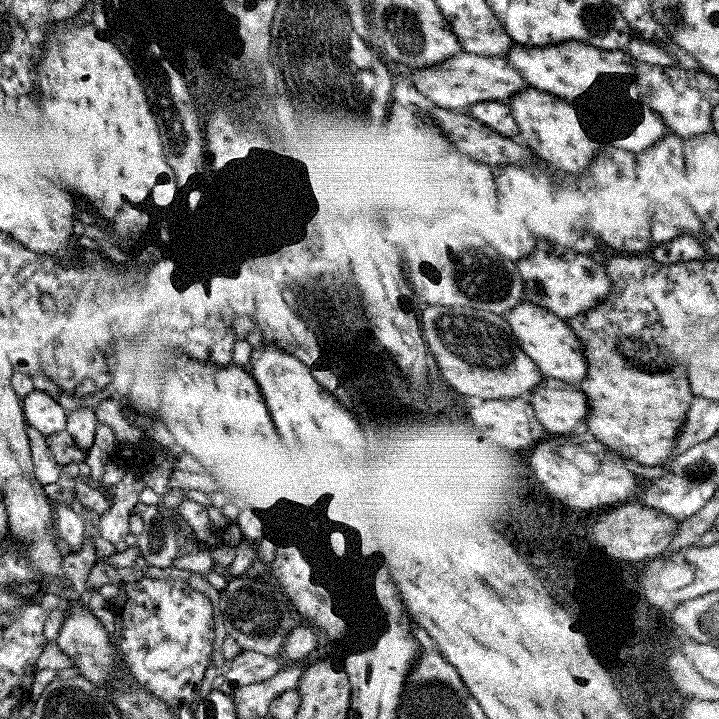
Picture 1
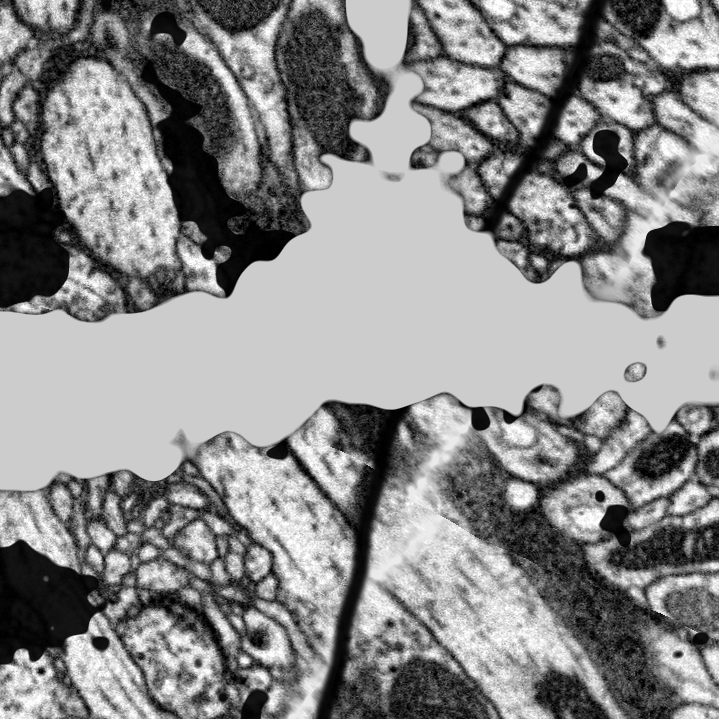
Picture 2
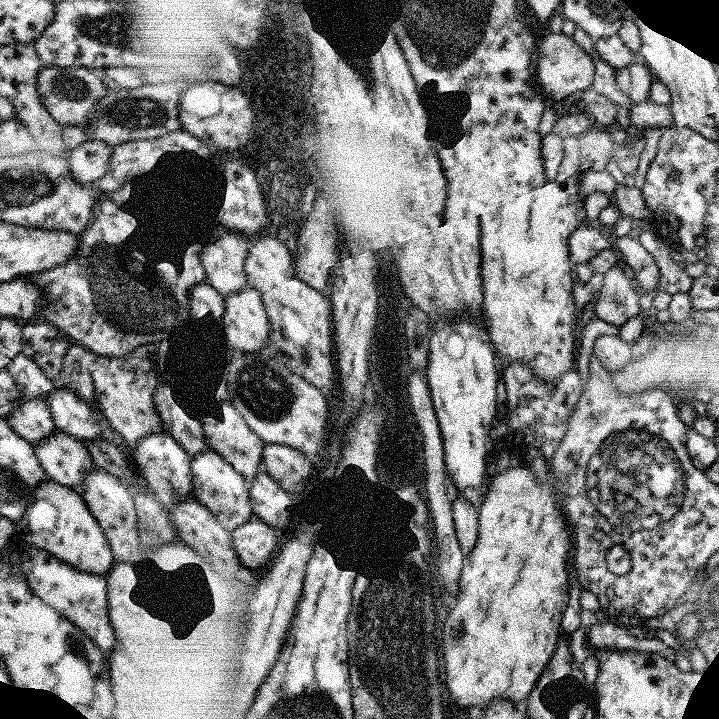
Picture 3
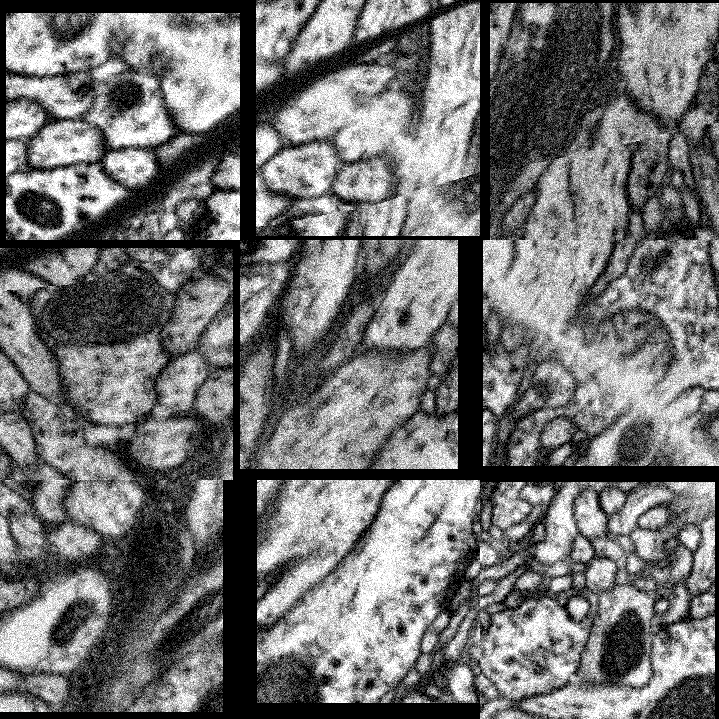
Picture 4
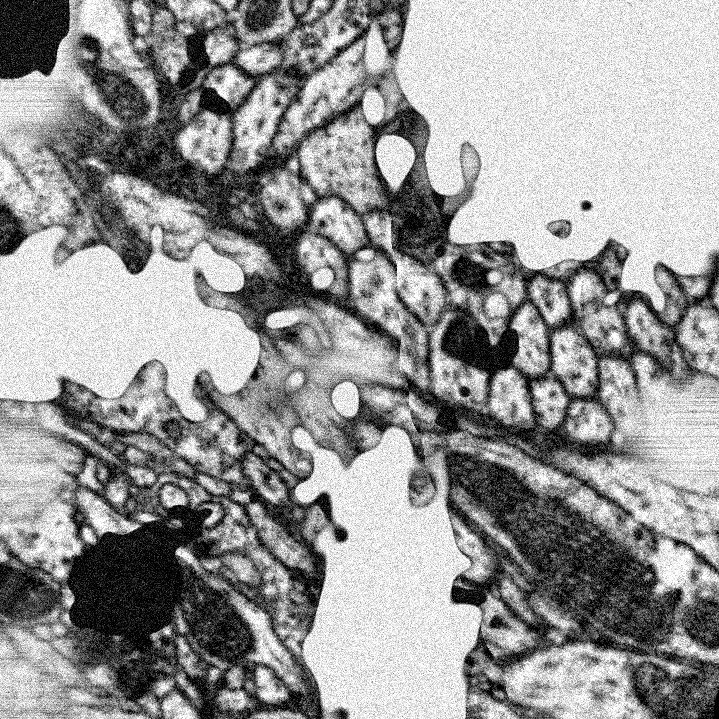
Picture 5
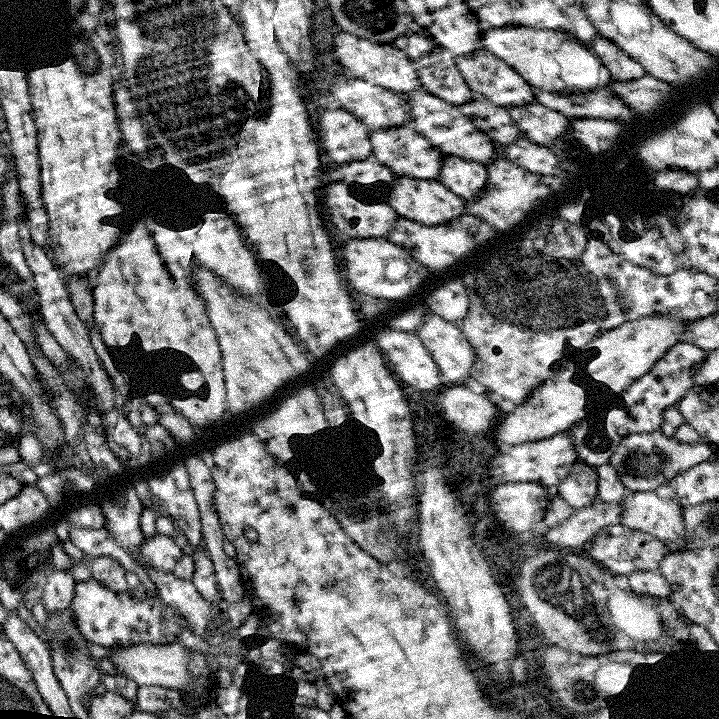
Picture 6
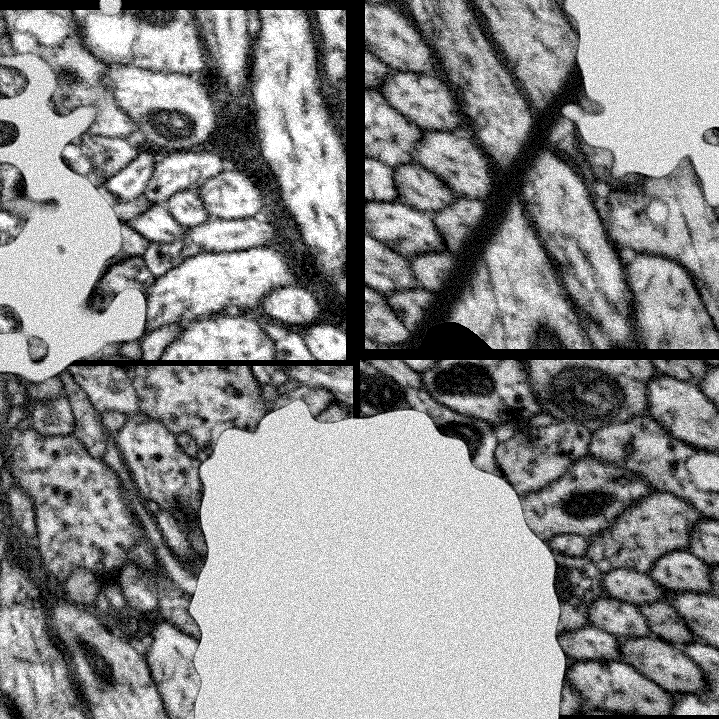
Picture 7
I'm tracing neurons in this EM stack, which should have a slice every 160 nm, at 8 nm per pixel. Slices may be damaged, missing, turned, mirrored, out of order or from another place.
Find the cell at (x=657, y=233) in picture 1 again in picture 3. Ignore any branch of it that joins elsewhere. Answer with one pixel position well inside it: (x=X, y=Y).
(x=29, y=377)

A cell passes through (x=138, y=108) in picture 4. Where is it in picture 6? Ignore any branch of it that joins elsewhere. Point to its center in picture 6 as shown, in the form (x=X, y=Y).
(x=601, y=106)

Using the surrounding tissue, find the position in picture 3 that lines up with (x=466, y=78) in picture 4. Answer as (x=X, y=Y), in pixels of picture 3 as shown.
(x=321, y=622)

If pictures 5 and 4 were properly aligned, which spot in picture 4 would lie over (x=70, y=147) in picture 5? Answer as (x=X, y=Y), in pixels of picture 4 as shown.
(x=155, y=651)

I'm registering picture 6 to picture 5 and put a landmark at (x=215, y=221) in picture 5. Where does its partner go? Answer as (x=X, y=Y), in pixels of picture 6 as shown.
(x=459, y=484)

